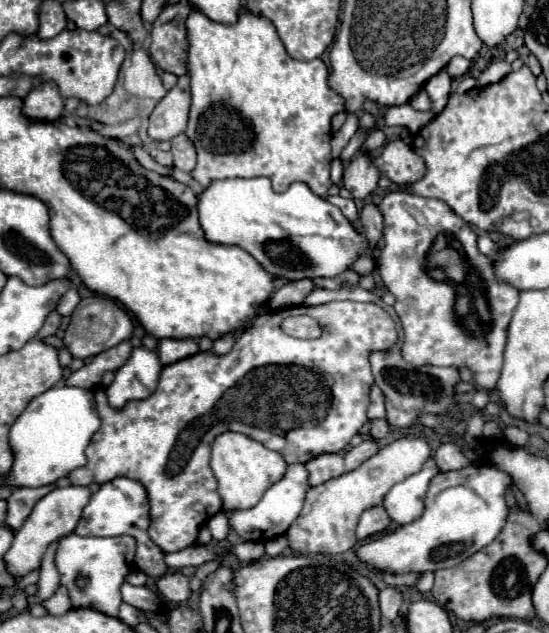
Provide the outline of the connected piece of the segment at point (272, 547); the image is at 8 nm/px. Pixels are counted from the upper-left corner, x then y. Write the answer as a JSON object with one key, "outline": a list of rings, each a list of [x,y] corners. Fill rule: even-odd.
{"outline":[[[280,535],[280,537],[264,543],[264,549],[266,549],[266,555],[268,555],[268,557],[278,557],[278,555],[282,555],[282,553],[286,551],[286,547],[288,547],[288,541],[286,541],[284,535]]]}

